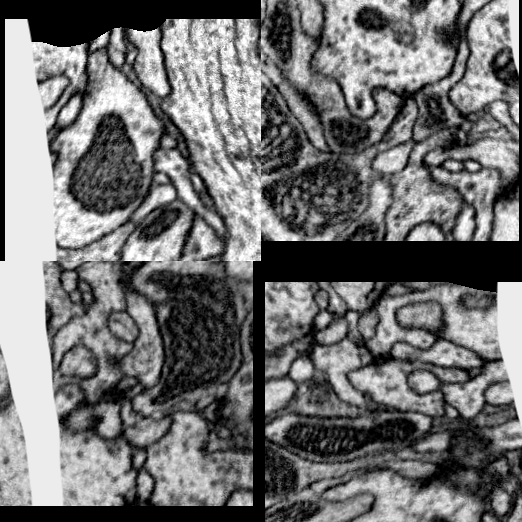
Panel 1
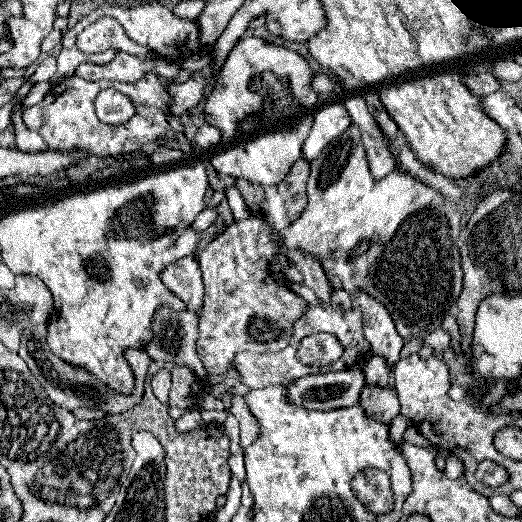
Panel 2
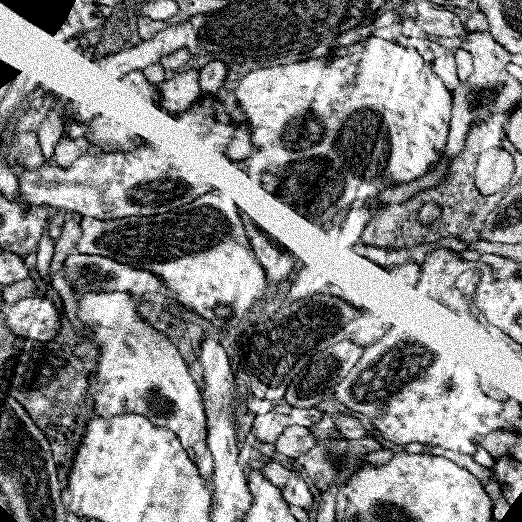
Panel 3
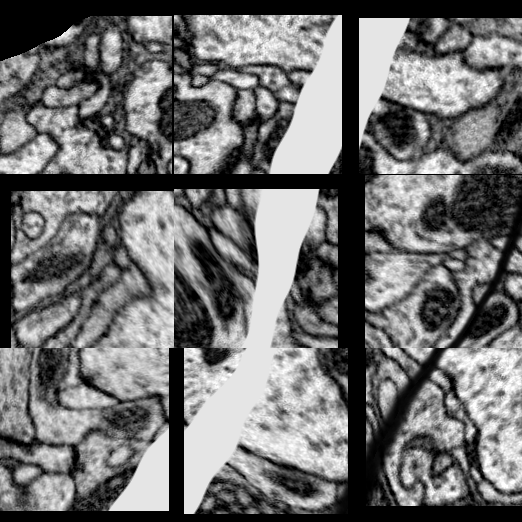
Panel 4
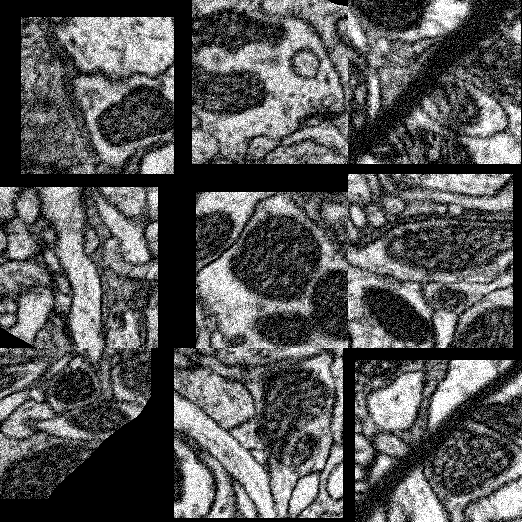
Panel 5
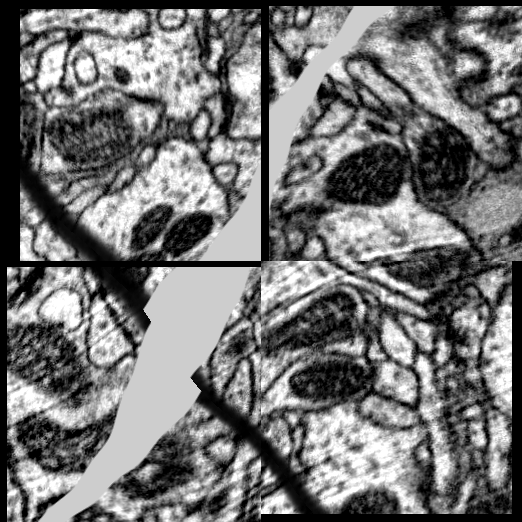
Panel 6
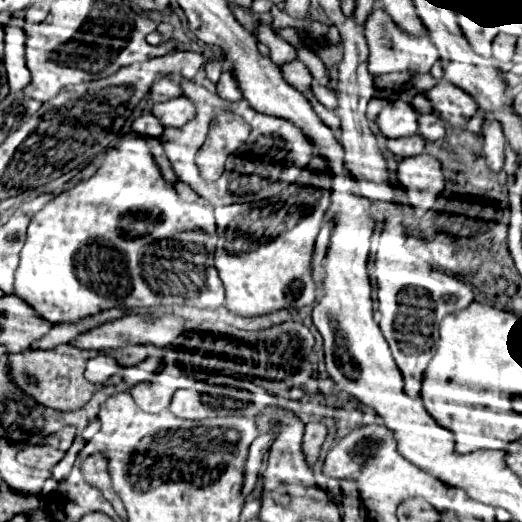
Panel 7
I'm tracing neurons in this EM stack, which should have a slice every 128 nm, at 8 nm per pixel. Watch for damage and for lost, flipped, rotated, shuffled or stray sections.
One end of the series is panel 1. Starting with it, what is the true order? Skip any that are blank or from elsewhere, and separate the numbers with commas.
1, 2, 4, 6, 3, 7, 5

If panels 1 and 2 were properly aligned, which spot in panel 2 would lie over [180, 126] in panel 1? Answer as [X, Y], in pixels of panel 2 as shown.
[360, 74]

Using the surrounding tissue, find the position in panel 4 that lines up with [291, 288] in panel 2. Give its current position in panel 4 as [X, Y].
[411, 258]

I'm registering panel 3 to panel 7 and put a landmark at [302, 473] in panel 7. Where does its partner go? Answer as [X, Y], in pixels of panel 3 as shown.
[325, 454]

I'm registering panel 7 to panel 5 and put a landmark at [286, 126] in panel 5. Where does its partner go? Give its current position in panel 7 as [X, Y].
[76, 455]

